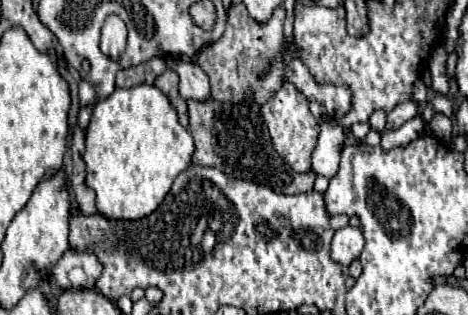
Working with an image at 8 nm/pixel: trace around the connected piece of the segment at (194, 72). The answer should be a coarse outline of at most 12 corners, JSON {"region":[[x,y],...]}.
{"region":[[168,59],[184,99],[210,99],[208,75],[196,63]]}

